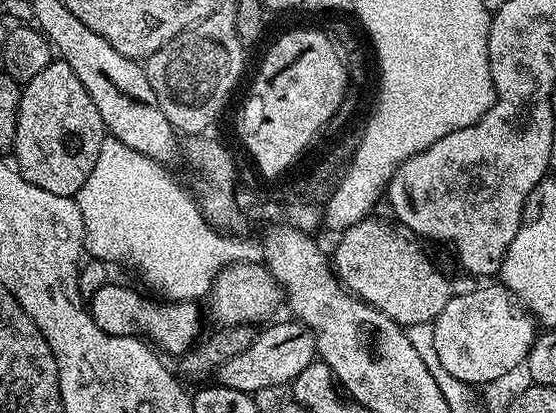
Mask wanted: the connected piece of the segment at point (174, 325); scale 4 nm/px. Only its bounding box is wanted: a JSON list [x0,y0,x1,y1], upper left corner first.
[90,284,200,354]

